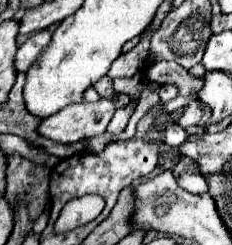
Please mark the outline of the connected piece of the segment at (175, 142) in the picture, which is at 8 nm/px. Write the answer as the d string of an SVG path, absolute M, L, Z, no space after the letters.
M174 124L172 130L166 130L166 136L168 136L166 138L168 146L180 146L180 144L184 144L184 140L190 138L190 134L186 130L182 130L178 124Z

